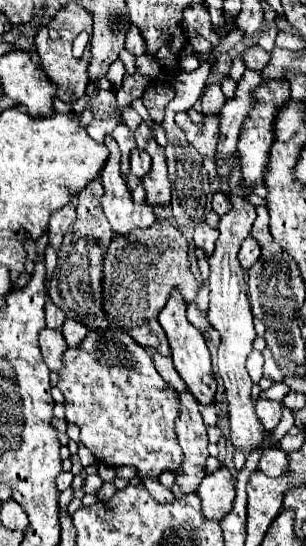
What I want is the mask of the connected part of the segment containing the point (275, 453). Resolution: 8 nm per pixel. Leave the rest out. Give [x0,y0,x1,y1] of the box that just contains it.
[258,447,286,477]

